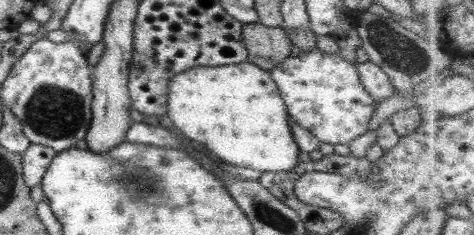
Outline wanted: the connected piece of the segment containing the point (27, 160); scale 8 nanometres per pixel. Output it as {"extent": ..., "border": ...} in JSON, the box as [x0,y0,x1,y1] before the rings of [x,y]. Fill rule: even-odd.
{"extent":[21,144,56,188],"border":[[[30,144],[27,147],[21,157],[21,166],[23,181],[28,188],[39,185],[55,155],[56,152],[50,148],[38,144]]]}

